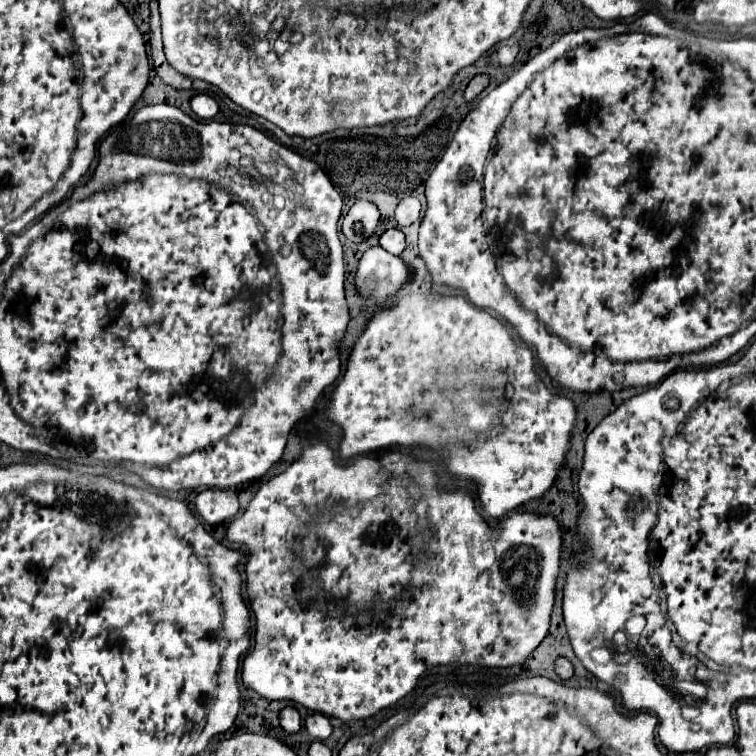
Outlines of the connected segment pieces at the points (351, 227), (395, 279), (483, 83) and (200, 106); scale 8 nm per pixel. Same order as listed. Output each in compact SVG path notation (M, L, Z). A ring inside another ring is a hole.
M356 201L342 219L342 233L354 243L366 241L380 221L378 207L370 201Z
M370 247L358 265L356 287L364 297L372 297L376 305L386 307L388 295L394 295L408 281L408 269L400 257L390 255L382 247Z
M476 75L476 77L468 83L468 87L466 87L466 91L464 91L466 103L472 103L486 87L488 87L488 77L486 77L486 75Z
M198 93L198 95L194 95L194 99L192 99L192 111L194 111L194 115L200 117L200 119L212 119L212 117L218 113L218 103L216 103L210 95Z

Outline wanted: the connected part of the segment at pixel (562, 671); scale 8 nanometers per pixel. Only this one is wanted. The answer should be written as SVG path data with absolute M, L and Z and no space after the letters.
M558 657L556 663L554 663L554 669L556 669L556 673L558 673L562 679L570 679L572 673L574 673L572 663L570 663L566 657Z

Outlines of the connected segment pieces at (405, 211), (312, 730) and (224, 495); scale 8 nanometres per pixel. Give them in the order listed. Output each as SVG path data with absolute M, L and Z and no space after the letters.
M406 197L402 203L396 207L396 221L398 227L408 227L420 217L420 201L416 197Z
M312 713L312 715L308 715L306 721L304 721L304 725L306 725L306 731L308 731L314 739L318 739L318 741L328 739L330 733L332 733L332 725L330 725L328 717L322 715L322 713Z
M206 489L196 497L196 509L206 523L216 525L216 523L224 523L226 519L232 519L238 513L240 503L234 491Z

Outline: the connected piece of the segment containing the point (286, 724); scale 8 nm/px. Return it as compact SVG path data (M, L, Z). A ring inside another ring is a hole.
M284 707L280 711L278 719L280 719L280 725L282 725L282 729L286 733L296 733L300 729L300 715L298 715L298 711L294 707Z

